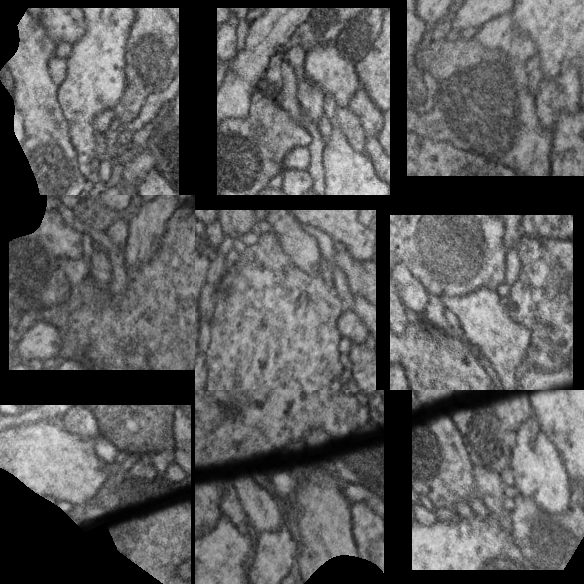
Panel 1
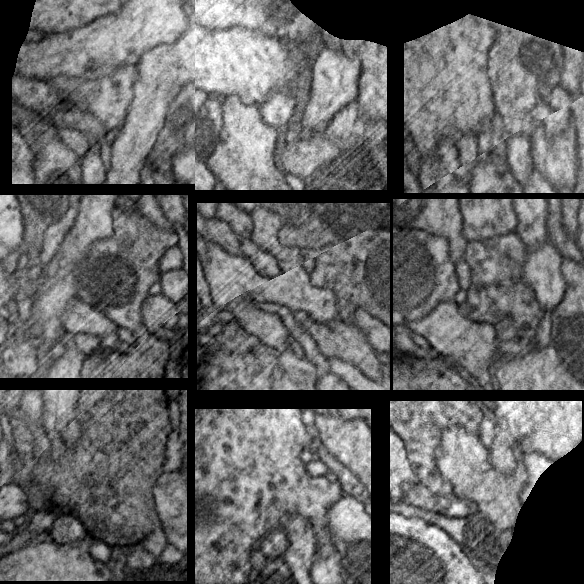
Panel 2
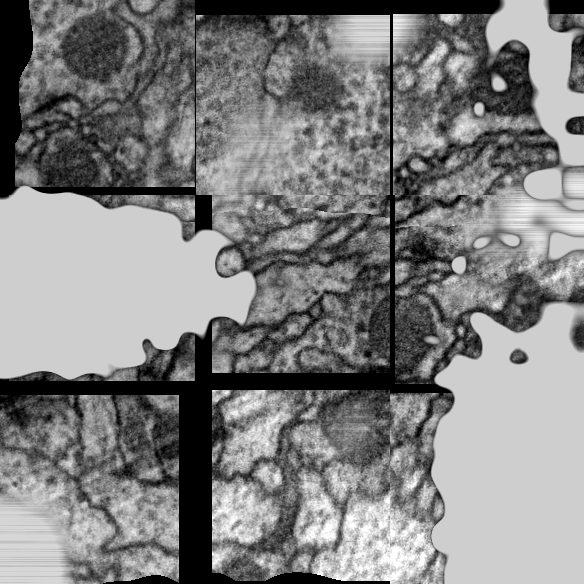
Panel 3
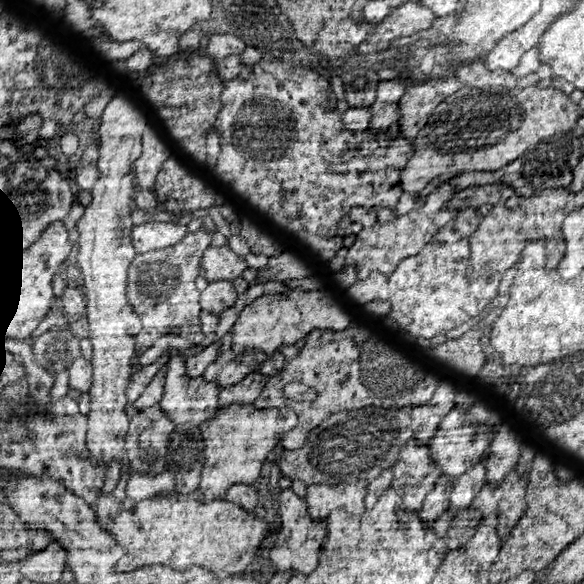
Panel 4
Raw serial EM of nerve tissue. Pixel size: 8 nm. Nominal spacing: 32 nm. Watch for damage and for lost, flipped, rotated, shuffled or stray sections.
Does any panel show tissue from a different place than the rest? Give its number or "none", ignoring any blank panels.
none

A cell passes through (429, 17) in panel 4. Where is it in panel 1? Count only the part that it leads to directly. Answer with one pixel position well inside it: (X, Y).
(261, 508)

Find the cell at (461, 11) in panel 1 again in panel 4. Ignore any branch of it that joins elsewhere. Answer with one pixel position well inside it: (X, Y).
(296, 550)

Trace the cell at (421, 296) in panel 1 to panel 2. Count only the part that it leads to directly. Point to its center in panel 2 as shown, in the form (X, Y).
(382, 336)

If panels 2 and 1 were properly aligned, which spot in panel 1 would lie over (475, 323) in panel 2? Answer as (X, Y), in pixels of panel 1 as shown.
(513, 323)

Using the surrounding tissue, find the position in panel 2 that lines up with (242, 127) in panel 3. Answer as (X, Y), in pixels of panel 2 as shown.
(149, 431)

